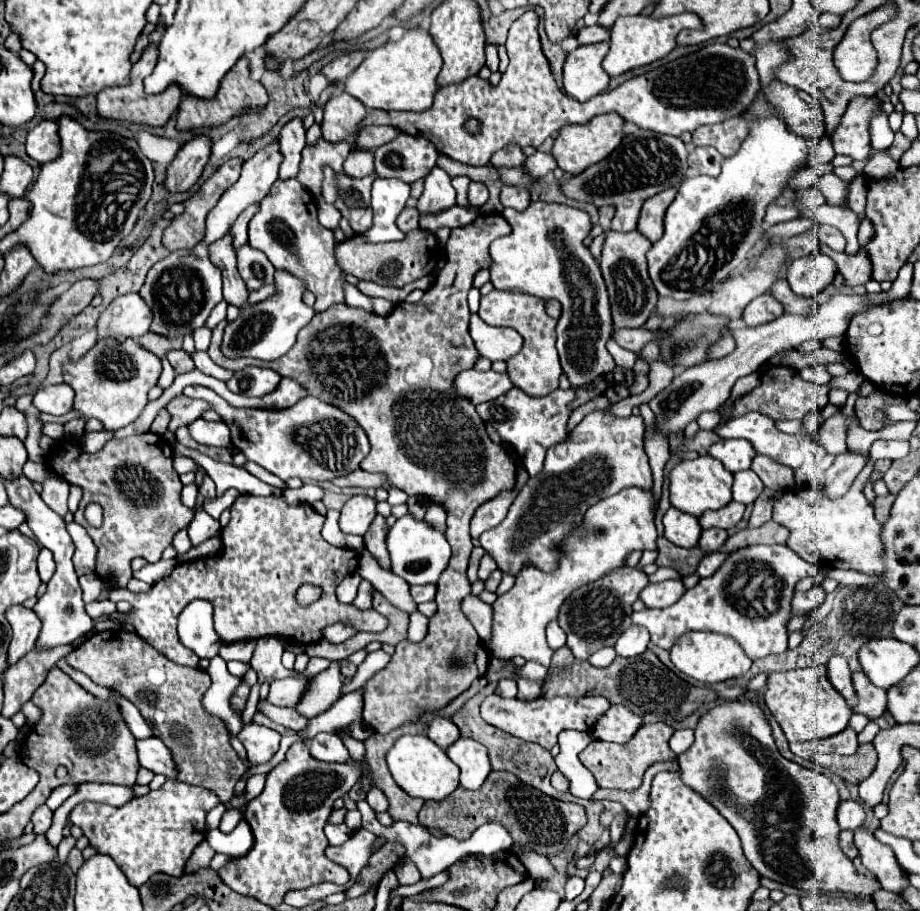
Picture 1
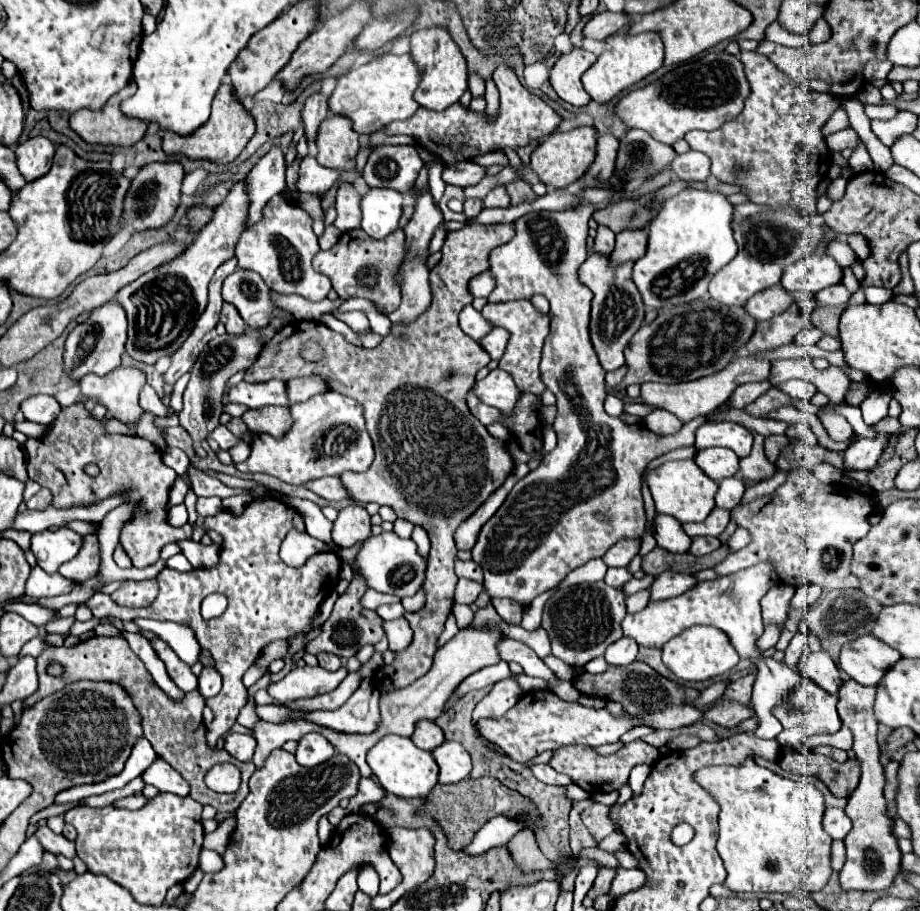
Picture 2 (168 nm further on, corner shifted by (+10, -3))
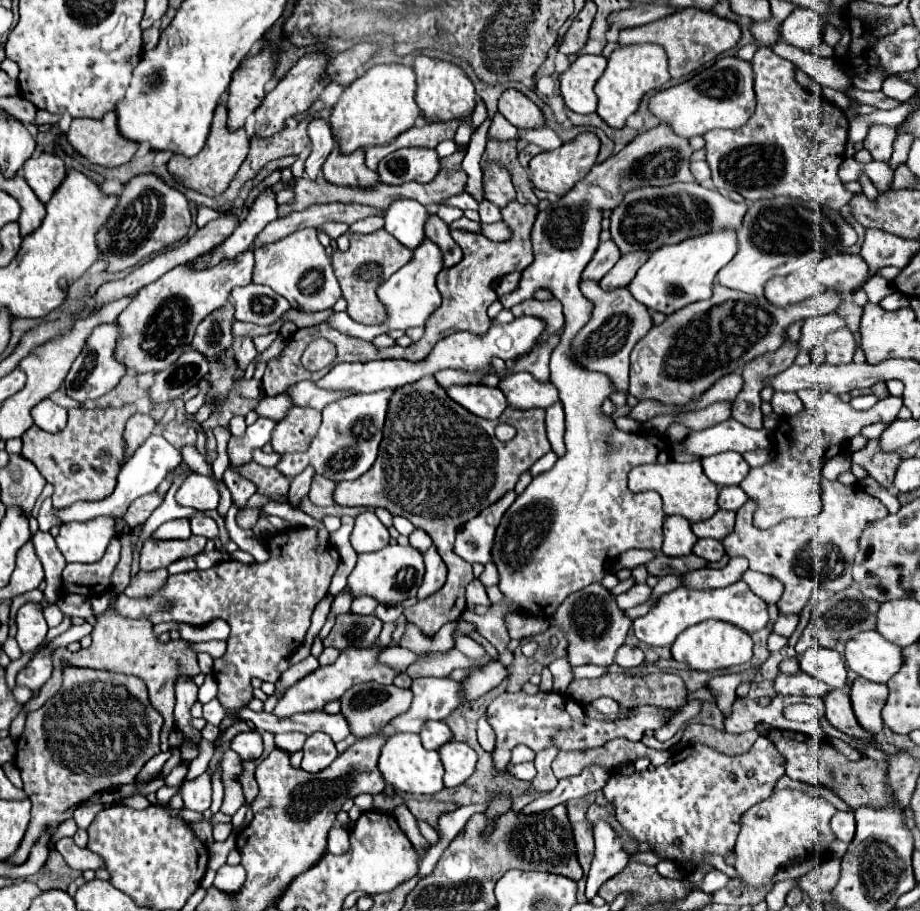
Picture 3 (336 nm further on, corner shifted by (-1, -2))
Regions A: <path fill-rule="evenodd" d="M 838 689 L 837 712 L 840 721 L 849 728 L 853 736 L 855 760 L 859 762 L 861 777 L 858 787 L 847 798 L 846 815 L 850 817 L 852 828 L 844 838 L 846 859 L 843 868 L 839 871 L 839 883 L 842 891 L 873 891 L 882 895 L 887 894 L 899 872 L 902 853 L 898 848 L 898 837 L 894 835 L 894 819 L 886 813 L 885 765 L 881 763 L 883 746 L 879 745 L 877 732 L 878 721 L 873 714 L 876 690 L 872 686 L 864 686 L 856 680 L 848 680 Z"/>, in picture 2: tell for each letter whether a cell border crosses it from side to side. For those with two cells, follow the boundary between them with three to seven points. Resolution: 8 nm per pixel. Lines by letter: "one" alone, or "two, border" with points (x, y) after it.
A: one

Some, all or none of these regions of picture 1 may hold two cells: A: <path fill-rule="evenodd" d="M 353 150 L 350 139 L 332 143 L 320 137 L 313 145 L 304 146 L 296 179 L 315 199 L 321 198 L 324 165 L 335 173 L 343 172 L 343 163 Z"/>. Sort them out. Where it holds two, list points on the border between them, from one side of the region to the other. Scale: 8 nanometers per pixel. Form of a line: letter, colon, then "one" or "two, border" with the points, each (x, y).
A: one

